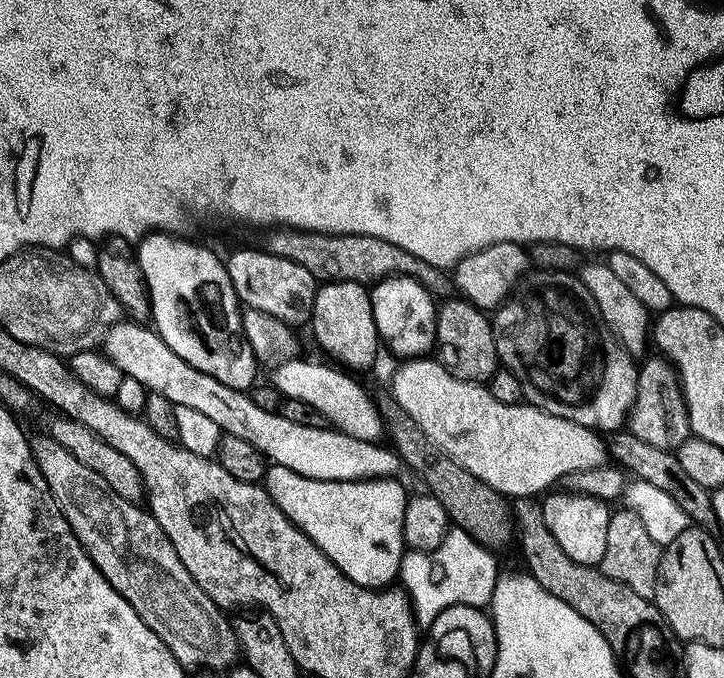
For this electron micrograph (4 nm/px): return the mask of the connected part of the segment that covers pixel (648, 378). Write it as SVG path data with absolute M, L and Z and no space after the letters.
M659 354L649 355L643 363L638 368L636 397L632 403L632 411L628 413L626 428L647 445L671 452L678 446L682 446L682 442L686 442L686 438L692 431L684 392L680 388L680 378L671 360Z

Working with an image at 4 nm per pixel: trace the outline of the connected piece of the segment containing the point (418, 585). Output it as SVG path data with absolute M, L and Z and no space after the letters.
M449 527L442 546L433 552L405 551L400 563L399 583L412 600L412 611L416 614L417 625L431 626L434 618L450 606L465 604L484 608L492 599L498 569L491 551L483 548L466 530Z

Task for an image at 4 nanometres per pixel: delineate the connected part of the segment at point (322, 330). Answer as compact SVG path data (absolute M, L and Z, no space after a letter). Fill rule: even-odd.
M358 282L321 283L314 298L311 328L317 346L329 356L325 357L341 369L351 370L356 374L364 372L375 362L376 355L382 352L378 326L374 326L372 293Z

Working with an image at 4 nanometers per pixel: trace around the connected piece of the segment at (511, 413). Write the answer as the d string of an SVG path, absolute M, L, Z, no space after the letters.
M408 358L401 364L404 365L392 376L392 399L398 402L398 406L402 406L402 410L406 410L406 414L410 414L410 418L414 418L414 422L418 422L418 426L432 439L432 443L505 498L539 497L553 487L551 484L555 480L556 483L563 481L566 474L602 466L609 459L605 441L593 429L578 422L558 418L527 402L498 402L498 398L490 394L487 386L454 378L436 358Z

